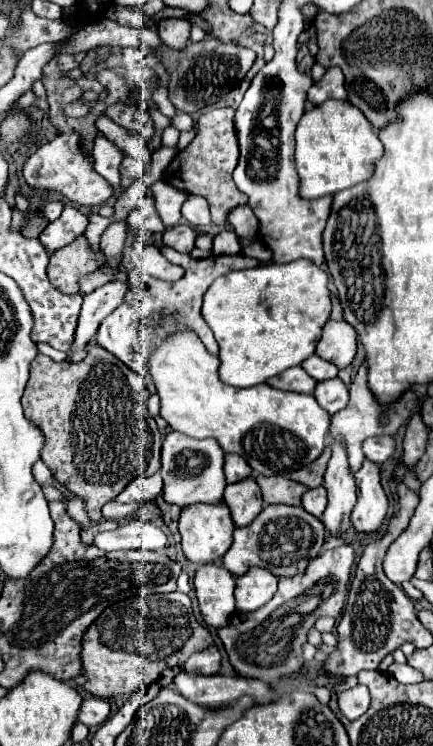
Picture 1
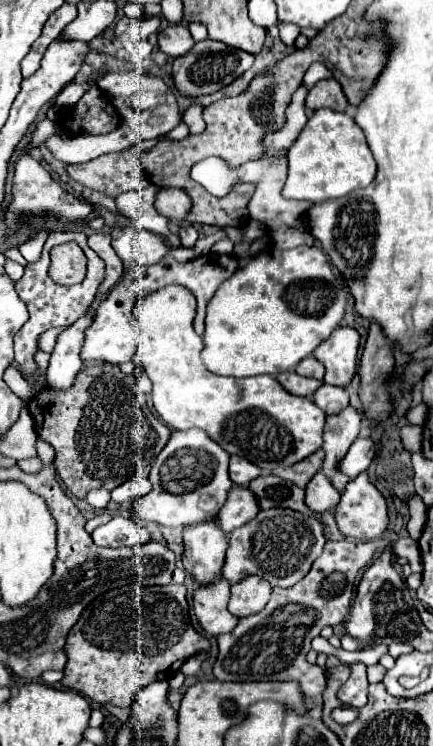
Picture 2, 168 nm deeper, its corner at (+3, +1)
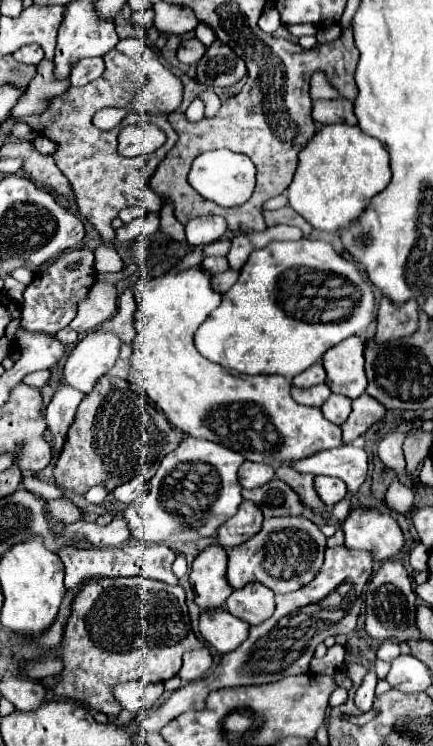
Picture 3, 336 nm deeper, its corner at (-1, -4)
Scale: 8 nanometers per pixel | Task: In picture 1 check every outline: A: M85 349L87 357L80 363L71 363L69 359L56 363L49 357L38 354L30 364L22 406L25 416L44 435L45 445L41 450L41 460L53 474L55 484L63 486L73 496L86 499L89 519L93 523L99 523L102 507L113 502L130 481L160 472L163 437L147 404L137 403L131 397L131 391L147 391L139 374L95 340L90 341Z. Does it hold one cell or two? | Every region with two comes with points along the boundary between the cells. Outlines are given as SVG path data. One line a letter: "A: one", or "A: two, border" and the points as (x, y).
A: one

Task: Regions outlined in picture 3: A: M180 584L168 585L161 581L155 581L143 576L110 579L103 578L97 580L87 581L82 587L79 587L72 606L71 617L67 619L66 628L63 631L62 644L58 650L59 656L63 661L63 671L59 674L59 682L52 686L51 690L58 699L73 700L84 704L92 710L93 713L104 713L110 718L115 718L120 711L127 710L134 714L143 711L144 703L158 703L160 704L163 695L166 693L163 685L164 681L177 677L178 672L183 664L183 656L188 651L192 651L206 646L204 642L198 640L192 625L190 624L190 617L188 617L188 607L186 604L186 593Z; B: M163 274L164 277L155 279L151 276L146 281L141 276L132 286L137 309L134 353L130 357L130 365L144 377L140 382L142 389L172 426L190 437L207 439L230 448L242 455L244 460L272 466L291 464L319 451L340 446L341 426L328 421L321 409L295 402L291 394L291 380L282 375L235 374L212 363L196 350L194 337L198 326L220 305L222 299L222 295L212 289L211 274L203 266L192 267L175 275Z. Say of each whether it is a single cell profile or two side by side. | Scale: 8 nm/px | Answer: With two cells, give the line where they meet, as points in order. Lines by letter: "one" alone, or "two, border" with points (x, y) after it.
A: two, border (162, 683), (147, 683), (139, 680), (118, 683), (112, 689), (112, 692), (123, 708)
B: one

